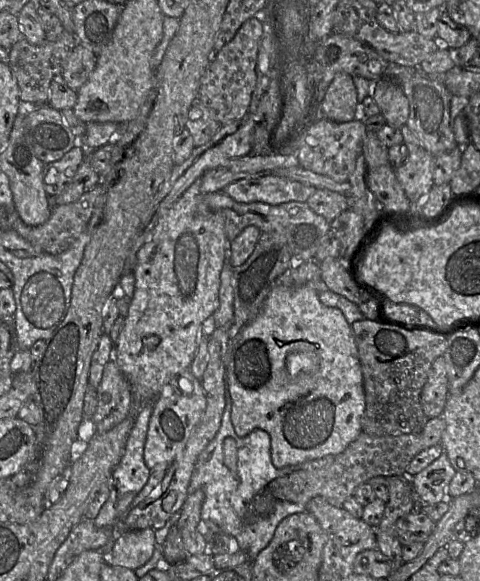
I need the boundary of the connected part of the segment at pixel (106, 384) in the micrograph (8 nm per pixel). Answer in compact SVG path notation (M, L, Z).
M109 361L103 370L97 388L97 407L91 420L96 432L103 434L131 413L130 384L114 361Z

